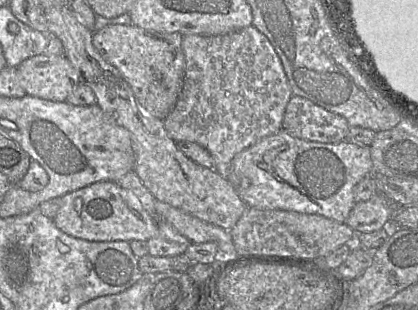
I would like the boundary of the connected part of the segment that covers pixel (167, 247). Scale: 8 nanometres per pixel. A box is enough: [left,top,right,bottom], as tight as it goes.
[147,219,191,257]

